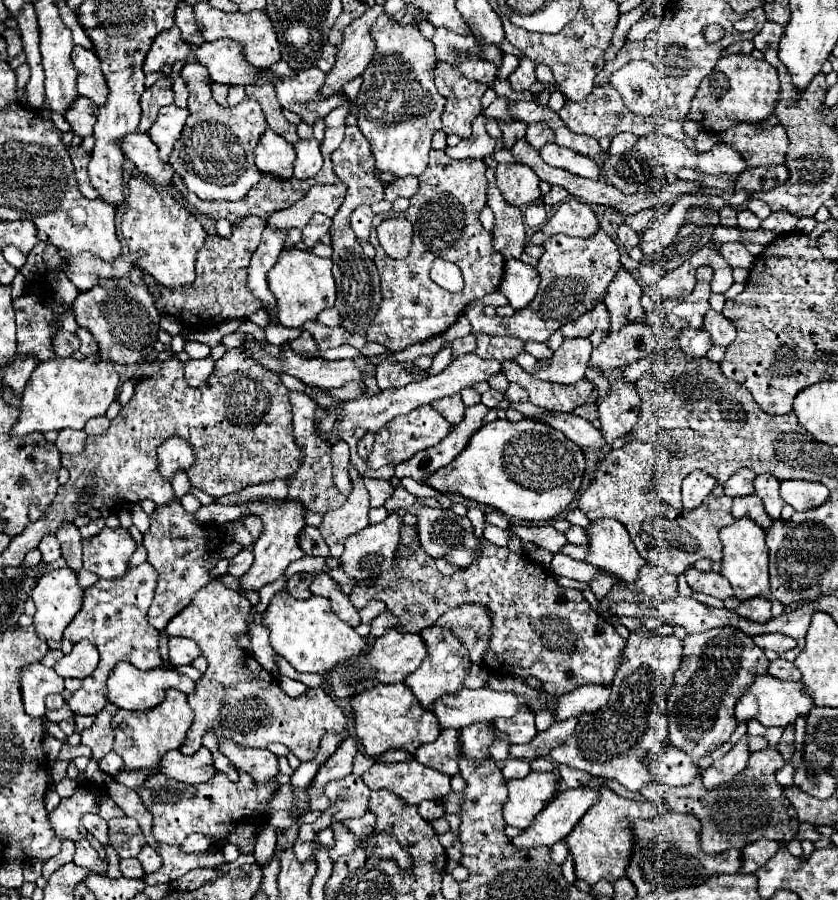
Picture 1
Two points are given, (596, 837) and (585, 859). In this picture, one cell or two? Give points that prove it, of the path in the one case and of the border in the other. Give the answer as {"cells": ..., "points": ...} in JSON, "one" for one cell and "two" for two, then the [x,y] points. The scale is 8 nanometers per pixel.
{"cells":"one","points":[[590,848]]}

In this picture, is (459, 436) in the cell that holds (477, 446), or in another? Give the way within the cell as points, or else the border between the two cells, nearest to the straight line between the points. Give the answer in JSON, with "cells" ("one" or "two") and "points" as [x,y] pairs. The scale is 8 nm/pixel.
{"cells":"two","points":[[427,484],[430,475],[437,473],[442,467],[450,465],[464,451],[468,441],[470,441],[470,437],[478,429],[481,429],[483,425]]}

